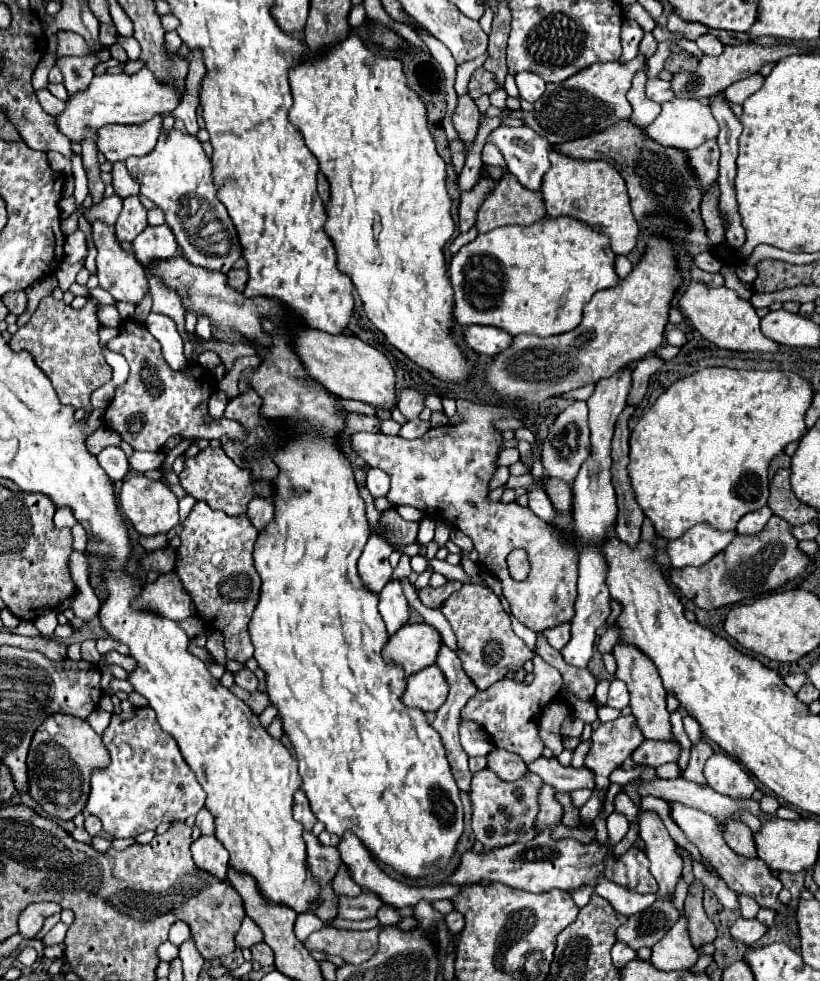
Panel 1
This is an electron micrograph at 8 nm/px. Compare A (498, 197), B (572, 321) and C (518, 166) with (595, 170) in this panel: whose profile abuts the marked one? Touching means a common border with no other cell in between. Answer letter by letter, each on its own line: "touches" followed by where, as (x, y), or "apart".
A: touches (544, 203)
B: touches (588, 223)
C: touches (547, 169)

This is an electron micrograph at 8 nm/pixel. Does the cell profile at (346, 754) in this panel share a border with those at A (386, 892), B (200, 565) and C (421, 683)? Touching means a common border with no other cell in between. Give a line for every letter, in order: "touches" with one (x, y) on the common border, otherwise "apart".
A: touches (359, 840)
B: touches (259, 595)
C: touches (404, 704)

